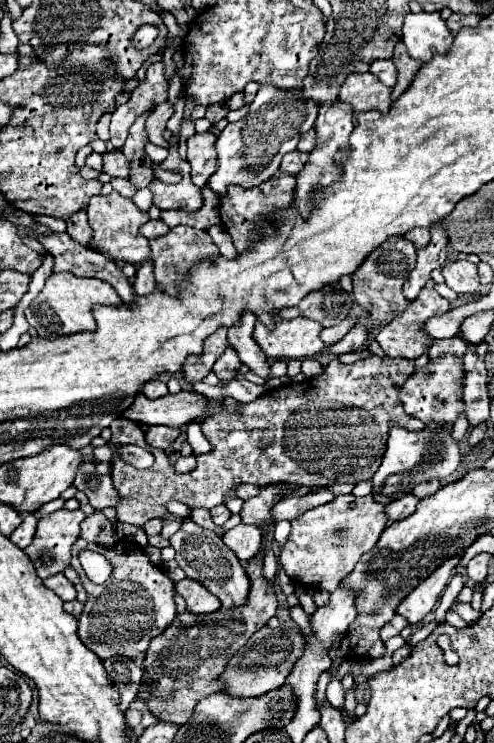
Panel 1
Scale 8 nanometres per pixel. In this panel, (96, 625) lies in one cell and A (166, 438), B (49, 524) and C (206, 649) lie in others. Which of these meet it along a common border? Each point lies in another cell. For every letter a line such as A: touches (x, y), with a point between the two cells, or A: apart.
A: apart
B: touches (71, 551)
C: touches (155, 637)

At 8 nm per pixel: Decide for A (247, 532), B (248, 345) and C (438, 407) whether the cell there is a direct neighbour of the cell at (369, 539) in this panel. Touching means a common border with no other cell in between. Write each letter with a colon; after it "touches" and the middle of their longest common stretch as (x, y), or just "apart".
A: apart
B: apart
C: apart

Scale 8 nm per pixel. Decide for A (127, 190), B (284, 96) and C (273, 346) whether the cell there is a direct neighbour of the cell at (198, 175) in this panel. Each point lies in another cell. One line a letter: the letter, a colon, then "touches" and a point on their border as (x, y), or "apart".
A: apart
B: touches (216, 157)
C: apart

